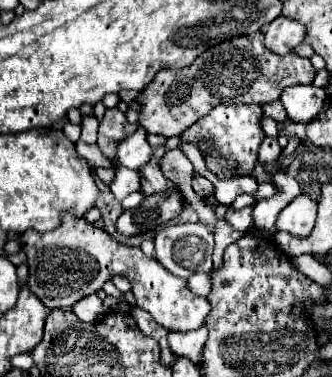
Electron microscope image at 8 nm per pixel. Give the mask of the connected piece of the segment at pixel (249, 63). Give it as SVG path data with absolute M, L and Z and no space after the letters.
M257 31L255 35L245 35L245 37L235 37L229 41L219 43L217 47L209 47L191 67L185 67L183 71L159 71L155 79L151 81L151 87L143 89L137 97L139 103L139 125L147 133L157 133L163 137L173 137L181 135L187 127L197 123L207 111L211 111L215 105L239 105L239 103L271 103L281 97L283 87L289 85L309 85L313 83L315 69L309 59L297 57L295 53L289 55L275 55L271 53L265 43L263 43L263 31Z

